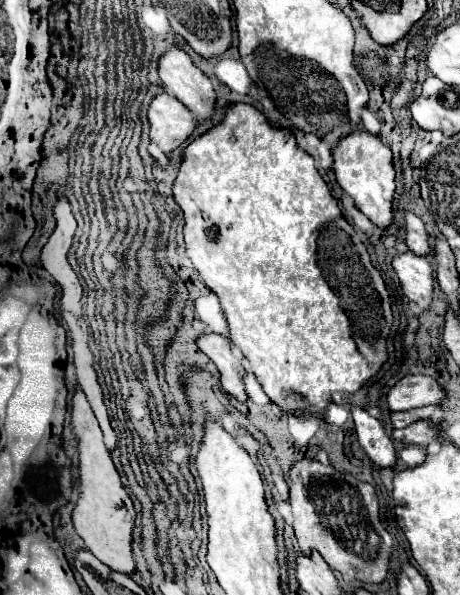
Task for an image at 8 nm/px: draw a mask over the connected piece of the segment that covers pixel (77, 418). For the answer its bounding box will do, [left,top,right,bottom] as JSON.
[72,388,136,574]

